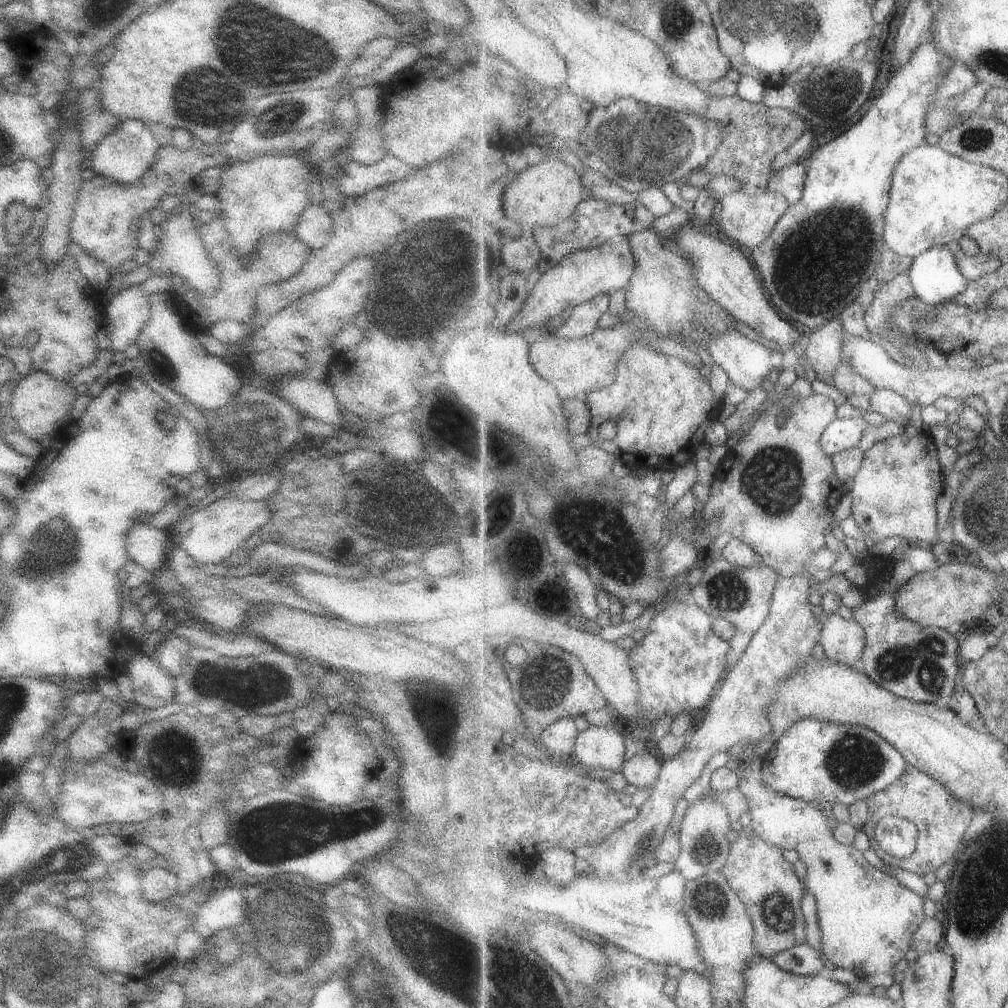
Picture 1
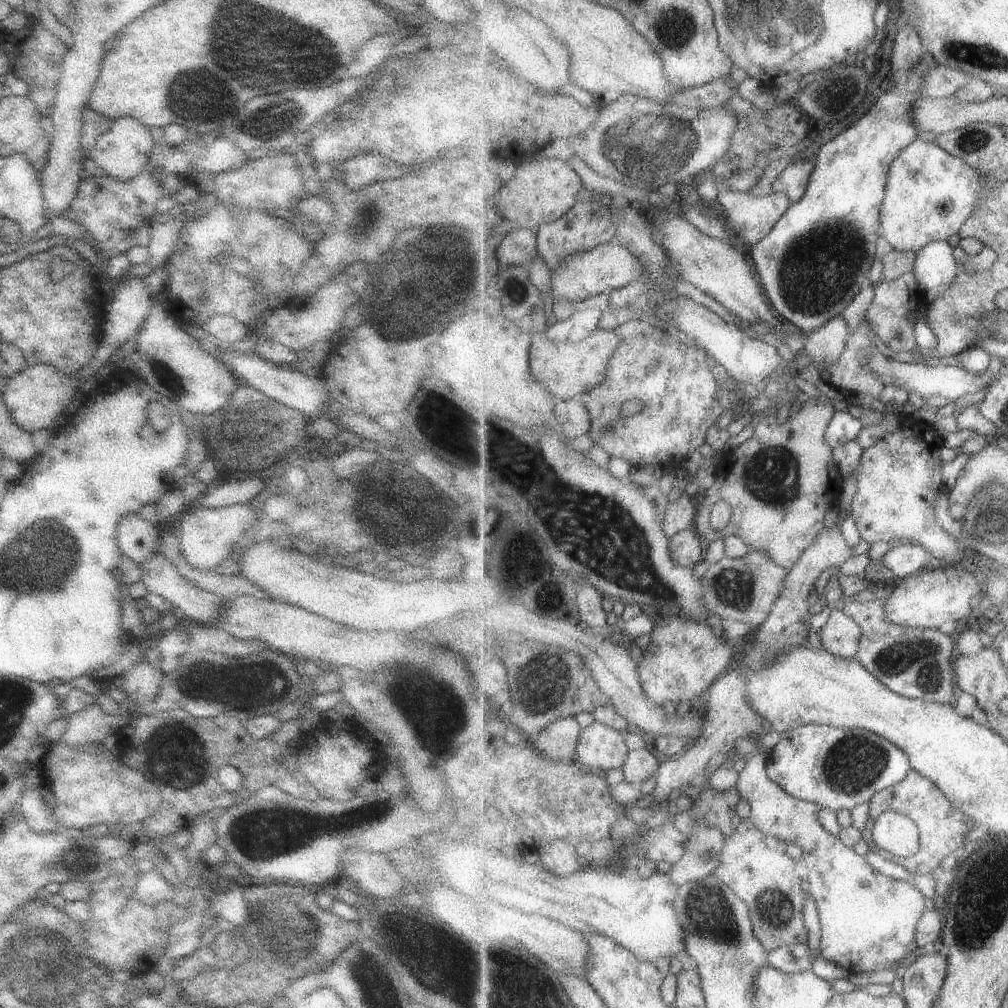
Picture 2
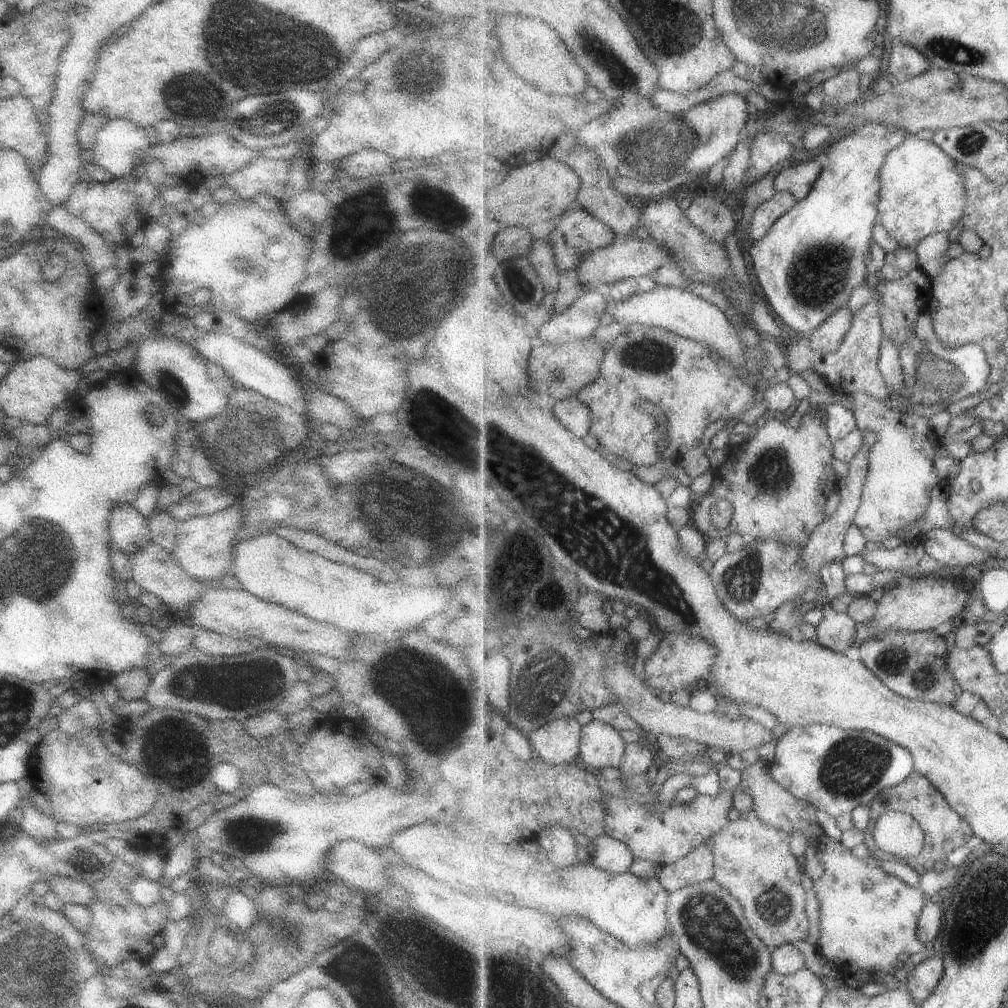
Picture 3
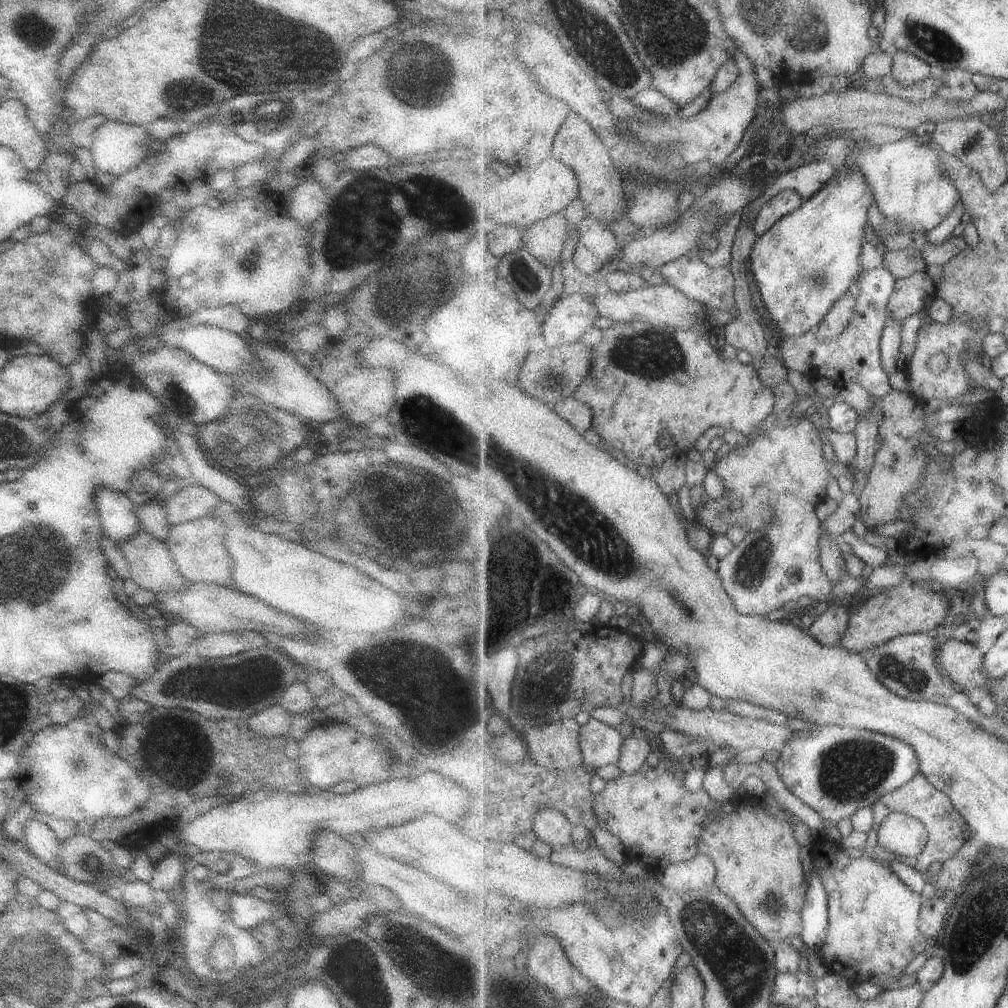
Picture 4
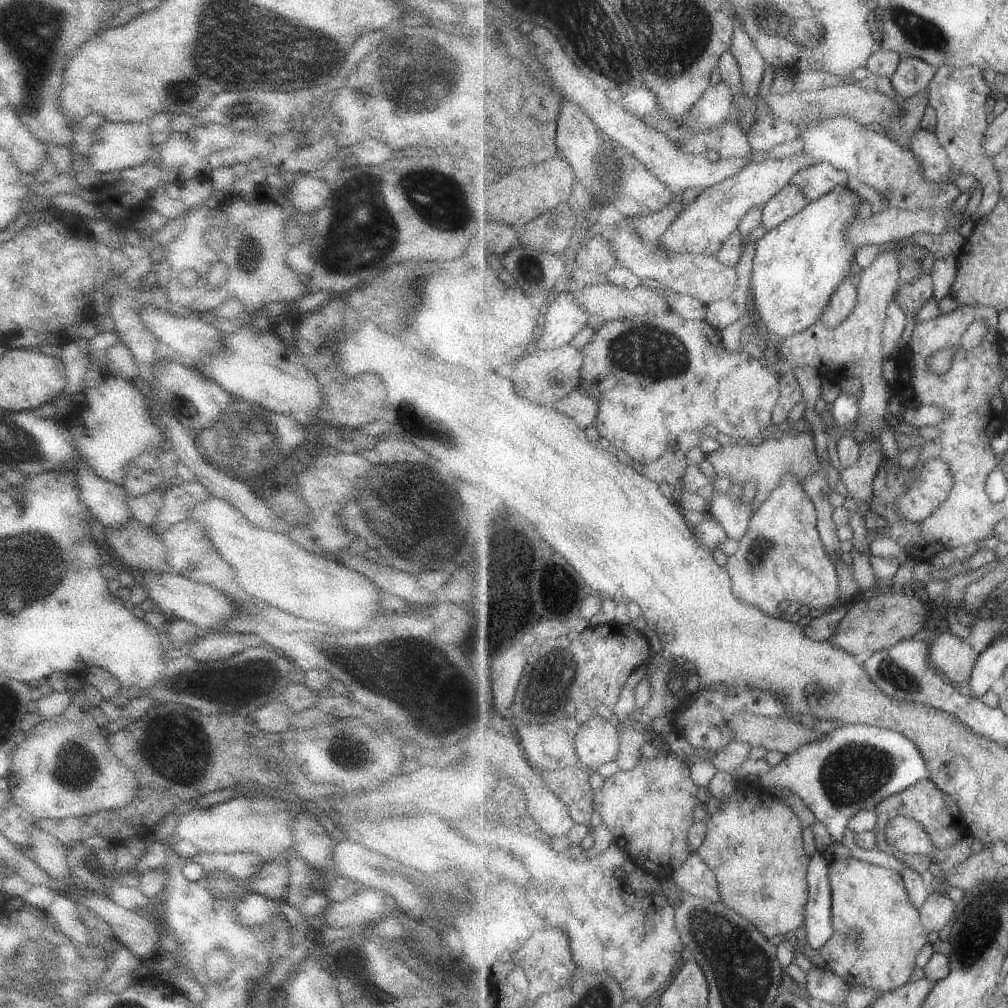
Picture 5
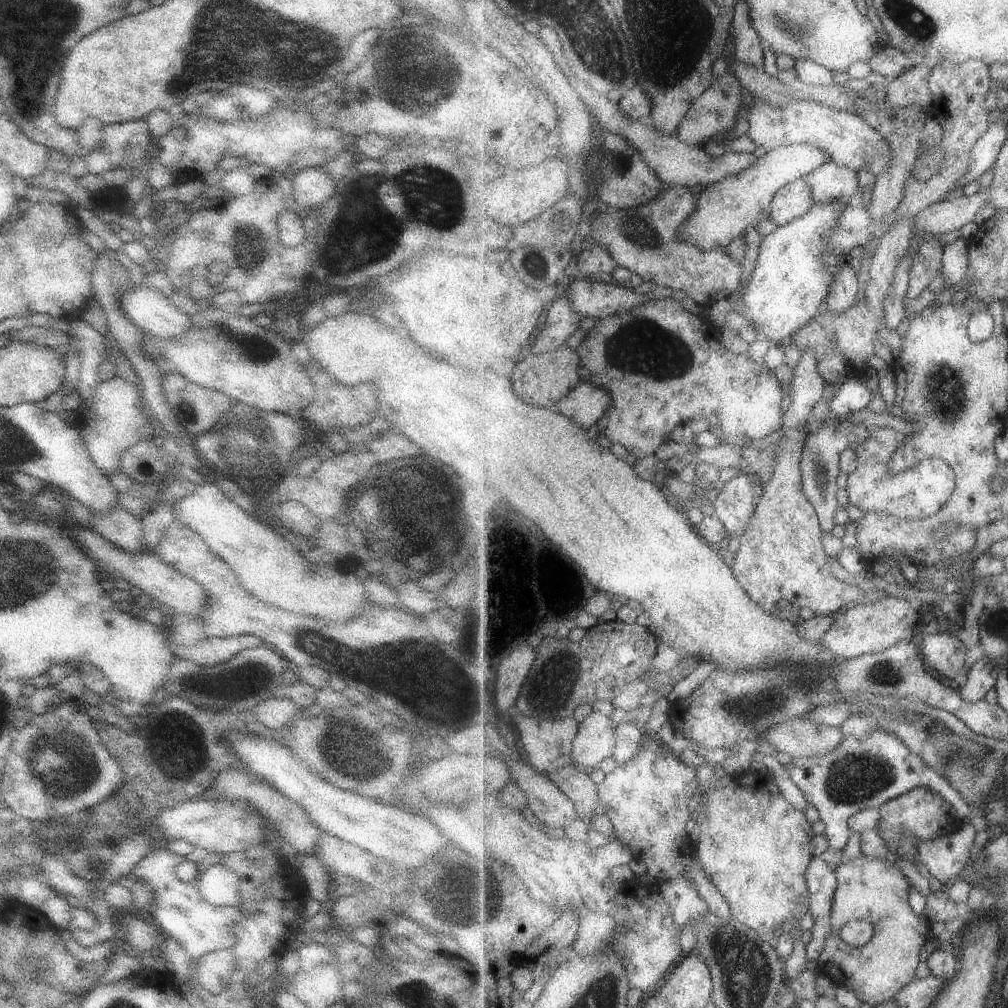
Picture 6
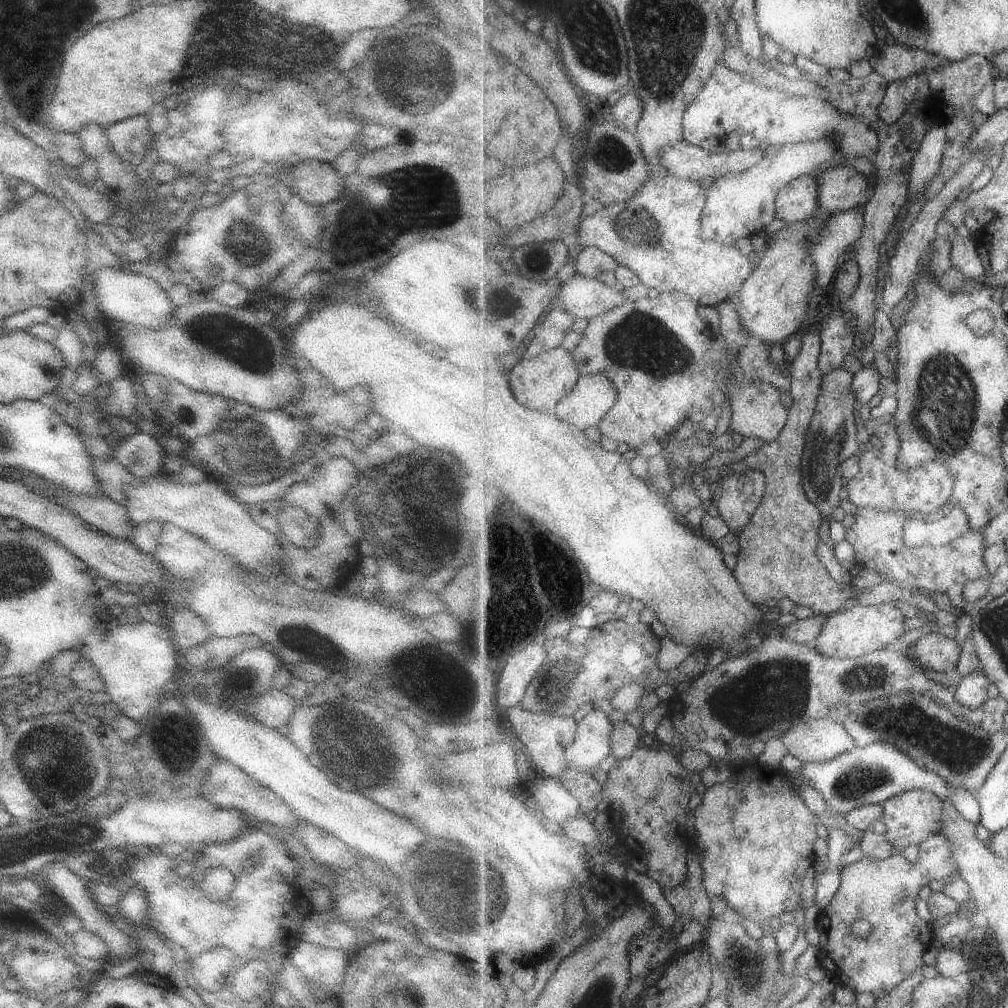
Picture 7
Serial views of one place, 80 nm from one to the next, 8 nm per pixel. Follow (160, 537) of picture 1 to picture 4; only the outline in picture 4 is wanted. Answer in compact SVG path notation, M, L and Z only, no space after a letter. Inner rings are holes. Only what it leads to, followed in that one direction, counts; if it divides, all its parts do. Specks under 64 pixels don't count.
M101 488L94 499L103 532L115 544L130 541L143 530L134 504L124 494Z

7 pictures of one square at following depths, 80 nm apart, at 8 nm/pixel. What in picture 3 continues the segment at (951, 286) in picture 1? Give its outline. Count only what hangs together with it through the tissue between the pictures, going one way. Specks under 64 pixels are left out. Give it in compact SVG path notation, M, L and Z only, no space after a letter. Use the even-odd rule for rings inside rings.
M935 233L916 246L920 262L919 268L931 282L935 282L949 261L953 260L948 255L950 244L947 233Z

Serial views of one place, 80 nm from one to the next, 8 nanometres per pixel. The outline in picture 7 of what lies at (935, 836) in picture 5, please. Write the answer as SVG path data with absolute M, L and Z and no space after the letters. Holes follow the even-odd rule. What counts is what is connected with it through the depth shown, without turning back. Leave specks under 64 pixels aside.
M913 789L895 798L887 799L883 804L884 813L879 828L887 840L894 846L896 853L905 850L907 846L919 846L924 840L941 832L940 824L944 813L944 802L936 794L923 789Z

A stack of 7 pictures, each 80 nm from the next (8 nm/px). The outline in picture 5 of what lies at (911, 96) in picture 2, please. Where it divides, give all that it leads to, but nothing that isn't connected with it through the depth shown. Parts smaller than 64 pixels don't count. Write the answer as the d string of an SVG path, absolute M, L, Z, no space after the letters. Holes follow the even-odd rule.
M850 186L833 189L819 200L810 202L800 213L767 231L767 234L756 242L750 282L753 304L756 308L754 317L774 344L813 326L821 319L839 285L842 285L847 277L858 272L854 261L858 246L848 241L846 230L858 215L861 201Z

